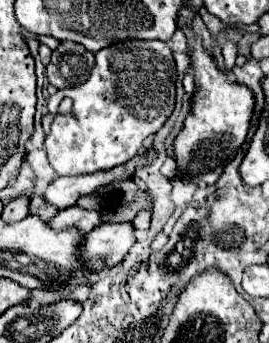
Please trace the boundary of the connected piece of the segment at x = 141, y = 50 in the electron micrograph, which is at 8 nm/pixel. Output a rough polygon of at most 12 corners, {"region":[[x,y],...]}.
{"region":[[168,42],[96,54],[88,82],[50,96],[60,176],[134,158],[174,110]]}

